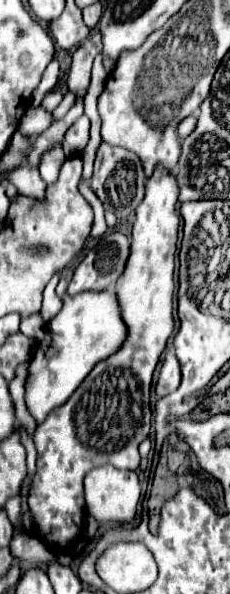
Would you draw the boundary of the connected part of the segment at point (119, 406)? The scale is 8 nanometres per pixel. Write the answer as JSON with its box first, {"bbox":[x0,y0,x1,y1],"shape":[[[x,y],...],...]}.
{"bbox":[29,166,179,550],"shape":[[[157,166],[153,174],[145,182],[145,198],[137,206],[137,218],[133,222],[131,232],[131,258],[127,260],[127,270],[121,274],[115,292],[119,296],[123,320],[127,320],[129,336],[127,342],[121,346],[113,358],[107,362],[99,362],[95,370],[81,382],[79,390],[63,404],[51,410],[51,414],[41,422],[33,434],[35,448],[37,448],[37,472],[31,482],[29,490],[29,510],[35,514],[37,520],[37,536],[51,544],[53,548],[65,550],[73,546],[85,532],[85,502],[83,502],[83,478],[87,470],[113,464],[121,470],[135,470],[141,462],[137,446],[149,436],[151,428],[151,408],[149,408],[149,388],[153,370],[159,362],[161,352],[165,350],[167,338],[173,332],[173,254],[177,244],[177,230],[179,230],[179,182],[173,172]]]}

